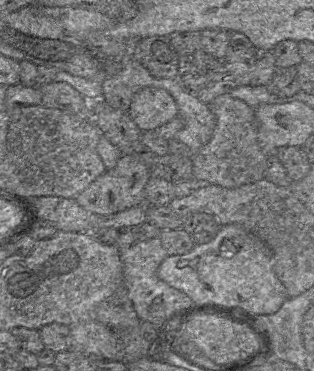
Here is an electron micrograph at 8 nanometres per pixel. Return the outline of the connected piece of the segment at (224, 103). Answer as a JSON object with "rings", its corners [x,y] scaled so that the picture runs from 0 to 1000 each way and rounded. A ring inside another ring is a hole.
{"rings":[[[732,251],[691,259],[666,291],[688,318],[688,342],[669,380],[611,420],[615,482],[752,507],[844,480],[854,418],[828,396],[809,291]]]}

